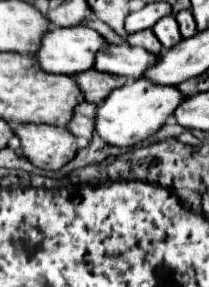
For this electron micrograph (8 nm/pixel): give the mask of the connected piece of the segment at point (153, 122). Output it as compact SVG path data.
M136 79L120 89L114 89L110 97L98 107L96 133L108 145L132 147L156 135L184 99L186 95L178 87L162 87L160 83L150 83L150 79Z

